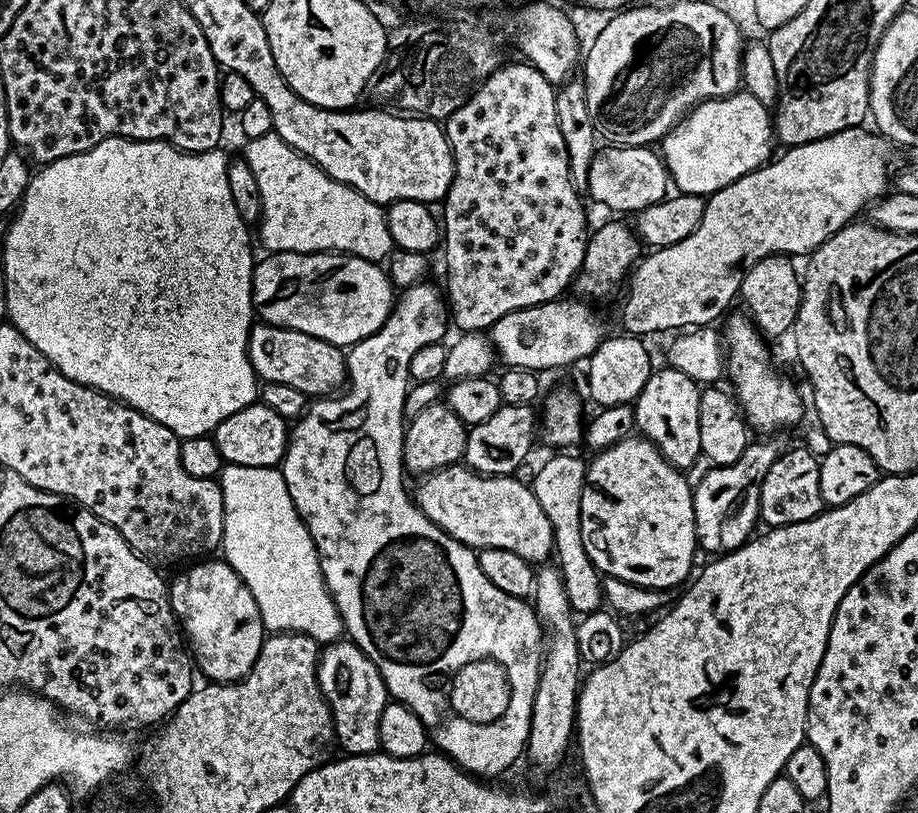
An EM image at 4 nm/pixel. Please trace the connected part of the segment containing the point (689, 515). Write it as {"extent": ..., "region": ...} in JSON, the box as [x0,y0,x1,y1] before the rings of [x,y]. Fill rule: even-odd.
{"extent":[581,434,698,590],"region":[[[639,434],[599,449],[593,456],[596,457],[587,461],[584,476],[581,538],[585,552],[597,571],[604,576],[634,582],[643,588],[667,590],[683,585],[693,575],[692,559],[698,553],[693,487],[688,484],[685,473],[675,468],[649,440]]]}

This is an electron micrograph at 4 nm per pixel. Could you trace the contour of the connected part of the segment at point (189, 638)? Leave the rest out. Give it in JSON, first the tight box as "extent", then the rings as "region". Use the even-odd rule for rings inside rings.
{"extent":[168,558,266,684],"region":[[[204,558],[193,563],[185,574],[184,580],[176,576],[168,584],[168,600],[172,603],[172,612],[177,621],[182,622],[182,632],[186,637],[187,647],[194,657],[197,669],[205,672],[209,681],[217,684],[231,684],[234,680],[242,680],[256,664],[258,650],[262,650],[266,629],[262,622],[262,614],[258,614],[258,602],[254,602],[254,594],[246,586],[244,579],[228,565],[223,558]]]}

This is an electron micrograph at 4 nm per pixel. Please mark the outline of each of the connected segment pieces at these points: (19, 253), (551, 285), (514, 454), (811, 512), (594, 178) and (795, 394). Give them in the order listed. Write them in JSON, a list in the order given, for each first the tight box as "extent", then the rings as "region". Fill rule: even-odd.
[{"extent":[2,136,258,440],"region":[[[111,136],[102,142],[98,142],[98,146],[90,146],[90,150],[82,150],[82,154],[70,154],[66,158],[58,158],[36,170],[40,172],[33,171],[24,191],[24,197],[20,200],[14,215],[11,217],[11,220],[13,219],[12,225],[9,226],[8,233],[4,236],[4,284],[2,284],[2,290],[6,294],[6,306],[8,307],[6,316],[10,323],[32,345],[38,346],[38,350],[42,350],[42,354],[46,354],[46,358],[50,358],[52,365],[62,374],[66,374],[66,378],[96,388],[108,396],[113,396],[116,400],[121,400],[123,404],[128,404],[134,410],[146,414],[154,422],[166,426],[166,430],[170,430],[181,440],[189,440],[195,436],[207,436],[215,433],[216,425],[221,424],[226,418],[230,418],[230,414],[238,414],[238,410],[257,403],[258,400],[258,377],[248,357],[248,335],[254,323],[254,309],[252,307],[252,269],[254,267],[252,240],[248,237],[249,225],[245,224],[244,219],[238,214],[238,206],[234,206],[234,198],[230,194],[230,180],[226,178],[228,161],[229,157],[227,155],[223,156],[220,150],[184,152],[180,148],[175,148],[173,144],[167,144],[165,140],[127,140],[124,136]]]},{"extent":[442,62,588,333],"region":[[[527,62],[520,64],[501,63],[472,92],[466,103],[458,106],[454,114],[443,121],[442,127],[448,135],[448,145],[452,151],[454,174],[450,182],[450,190],[442,201],[442,248],[444,244],[444,264],[448,267],[448,292],[446,288],[446,304],[450,309],[450,320],[456,324],[461,333],[479,332],[491,329],[498,318],[510,314],[514,310],[532,308],[535,304],[546,304],[565,295],[564,287],[571,285],[576,279],[576,273],[584,265],[584,251],[588,245],[588,236],[584,232],[584,208],[580,205],[581,193],[572,184],[568,176],[568,155],[566,142],[562,142],[562,130],[558,130],[558,114],[554,110],[556,88],[553,81],[542,75]]]},{"extent":[463,403,538,476],"region":[[[501,403],[500,408],[494,414],[490,414],[490,418],[486,418],[486,422],[471,425],[468,428],[463,463],[482,476],[510,476],[519,473],[520,463],[527,458],[528,451],[532,448],[532,439],[538,436],[538,416],[532,411],[534,408],[530,404],[514,406]]]},{"extent":[759,446,826,528],"region":[[[804,446],[781,451],[762,478],[759,519],[765,525],[781,528],[794,522],[806,522],[825,511],[826,505],[820,489],[820,460]]]},{"extent":[587,146,670,214],"region":[[[606,146],[591,160],[587,195],[614,212],[634,214],[665,199],[670,190],[668,169],[660,154],[651,147]]]},{"extent":[722,314,804,434],"region":[[[747,314],[729,315],[728,325],[722,328],[722,347],[726,353],[726,376],[736,383],[735,399],[749,425],[760,434],[776,434],[779,428],[788,428],[804,416],[800,392],[771,364],[765,337]]]}]

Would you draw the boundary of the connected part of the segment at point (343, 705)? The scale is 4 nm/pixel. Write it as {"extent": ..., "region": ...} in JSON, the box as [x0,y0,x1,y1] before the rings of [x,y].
{"extent":[316,638,390,756],"region":[[[341,638],[320,648],[320,660],[316,663],[316,677],[324,695],[324,701],[328,704],[328,709],[332,711],[336,731],[335,743],[339,747],[341,744],[344,747],[343,751],[350,756],[368,756],[371,752],[379,752],[378,722],[382,718],[382,710],[390,703],[390,697],[378,666],[374,666],[374,662],[370,662],[367,654],[351,640]]]}

